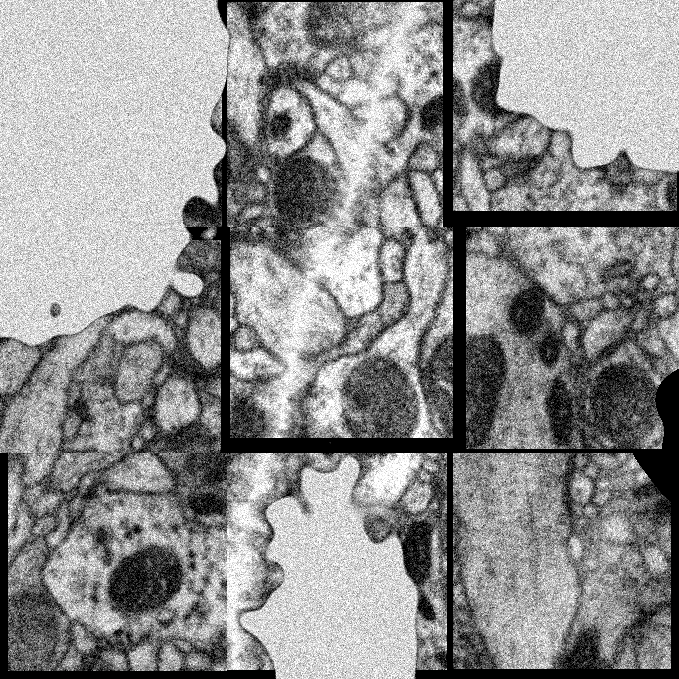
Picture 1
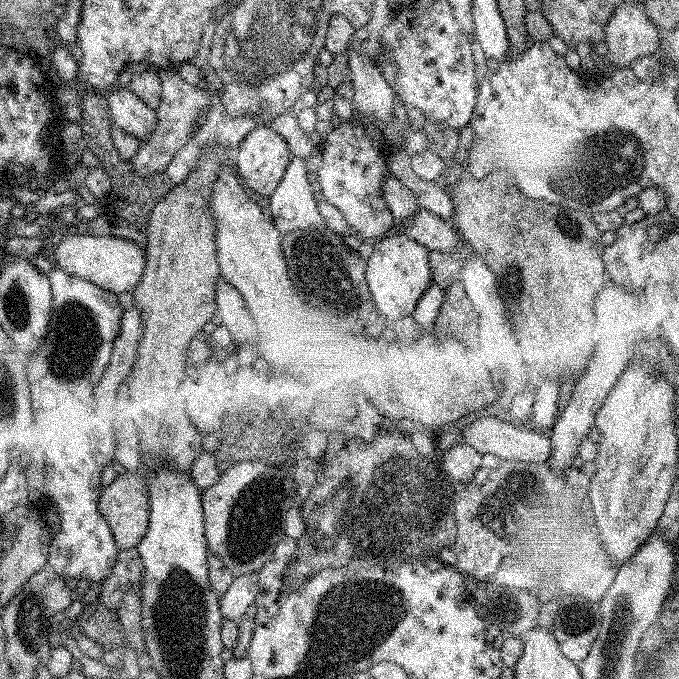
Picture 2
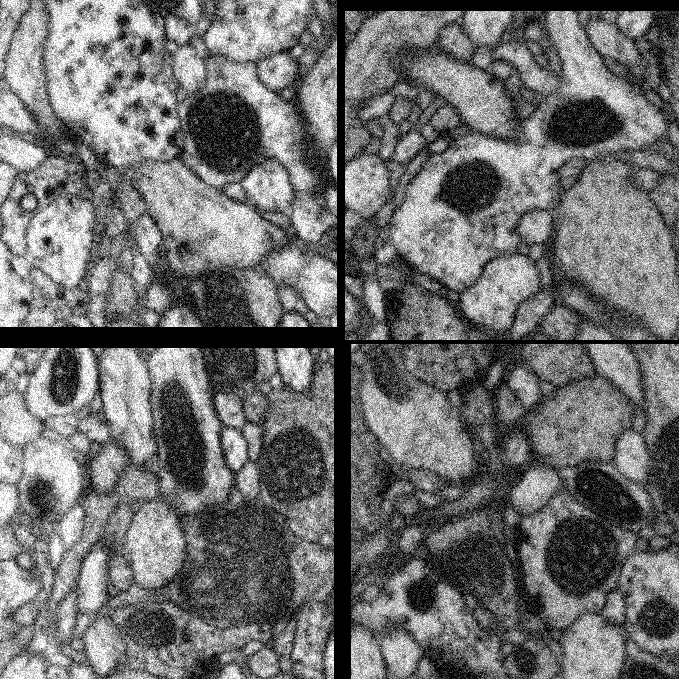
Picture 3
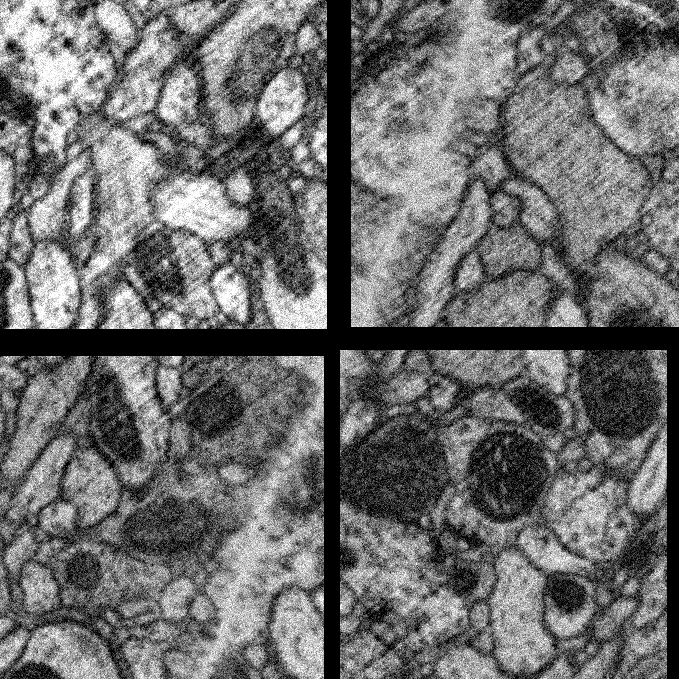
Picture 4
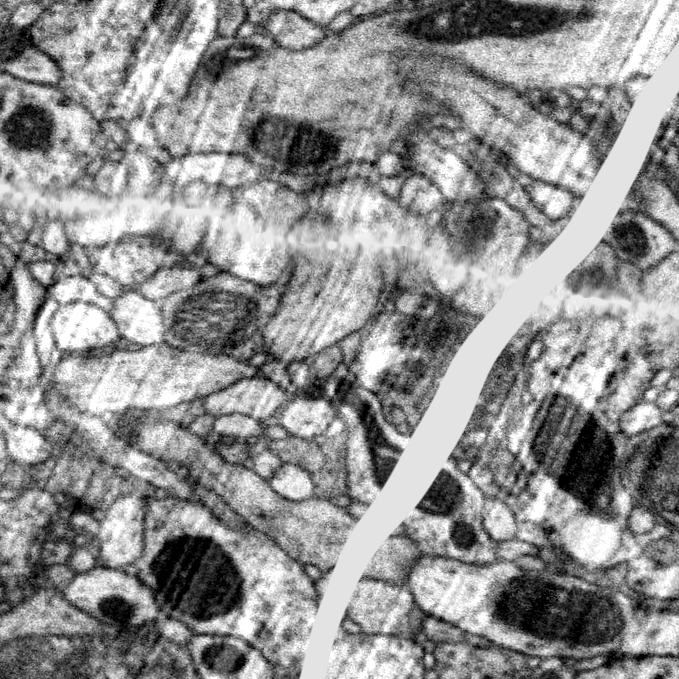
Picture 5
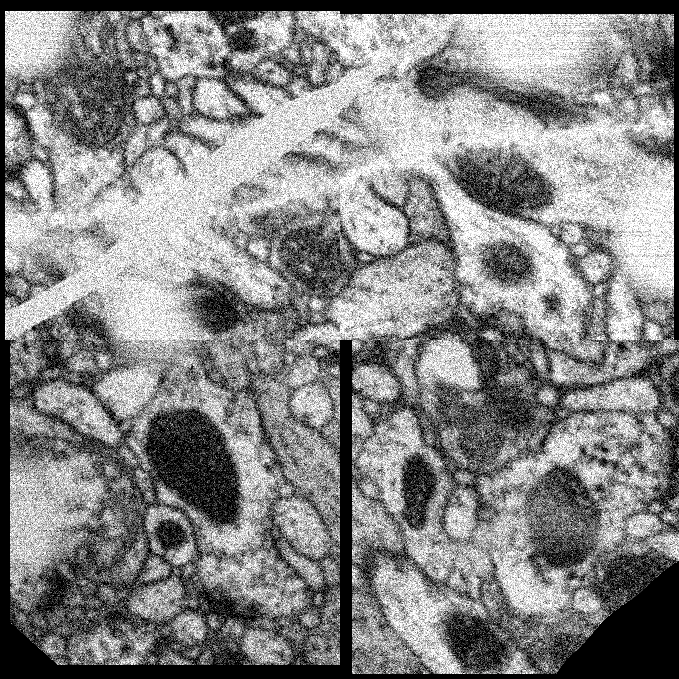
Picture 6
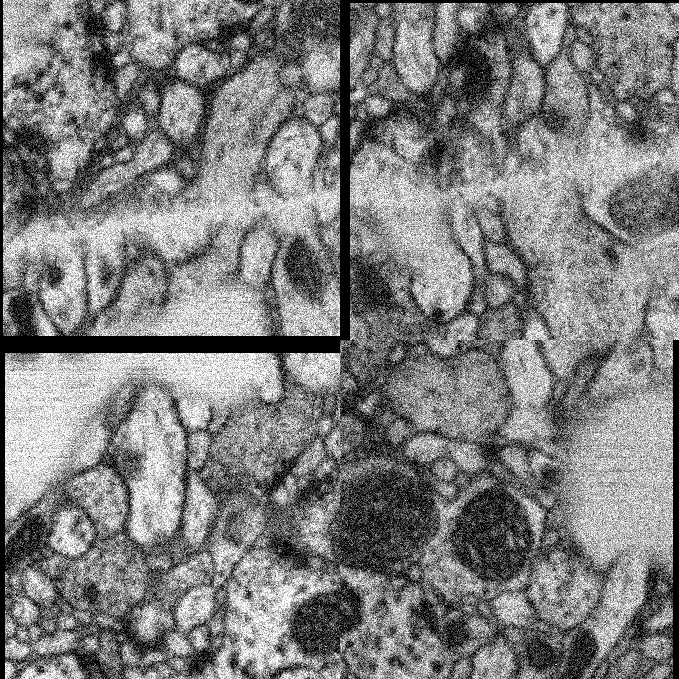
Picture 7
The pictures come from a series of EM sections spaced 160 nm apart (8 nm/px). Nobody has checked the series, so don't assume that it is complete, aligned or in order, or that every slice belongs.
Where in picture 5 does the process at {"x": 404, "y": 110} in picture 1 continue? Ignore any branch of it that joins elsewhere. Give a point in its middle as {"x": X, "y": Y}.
{"x": 87, "y": 232}

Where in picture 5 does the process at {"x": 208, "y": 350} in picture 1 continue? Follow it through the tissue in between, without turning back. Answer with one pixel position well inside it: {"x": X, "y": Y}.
{"x": 257, "y": 396}

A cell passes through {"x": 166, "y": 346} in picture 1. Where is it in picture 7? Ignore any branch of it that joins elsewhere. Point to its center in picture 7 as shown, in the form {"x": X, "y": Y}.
{"x": 194, "y": 411}

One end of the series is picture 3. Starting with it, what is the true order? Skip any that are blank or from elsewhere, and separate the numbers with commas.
3, 4, 7, 2, 5, 6, 1

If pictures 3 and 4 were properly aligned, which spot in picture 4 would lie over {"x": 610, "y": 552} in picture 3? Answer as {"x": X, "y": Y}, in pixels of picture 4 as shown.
{"x": 539, "y": 469}

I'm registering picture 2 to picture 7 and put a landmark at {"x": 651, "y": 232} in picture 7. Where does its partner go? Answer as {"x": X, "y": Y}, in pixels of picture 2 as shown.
{"x": 600, "y": 193}

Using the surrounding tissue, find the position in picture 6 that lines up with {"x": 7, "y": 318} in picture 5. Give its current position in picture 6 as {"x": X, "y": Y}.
{"x": 107, "y": 136}

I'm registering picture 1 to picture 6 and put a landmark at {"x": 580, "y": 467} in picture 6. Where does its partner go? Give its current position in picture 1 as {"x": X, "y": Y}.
{"x": 201, "y": 568}

